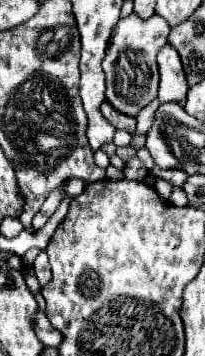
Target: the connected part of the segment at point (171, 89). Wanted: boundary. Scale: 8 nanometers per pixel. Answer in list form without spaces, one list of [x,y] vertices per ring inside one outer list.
[[[165,45],[157,55],[157,63],[159,63],[159,73],[161,73],[159,101],[161,103],[183,101],[189,91],[189,85],[187,85],[187,77],[183,71],[179,53],[171,45]]]

